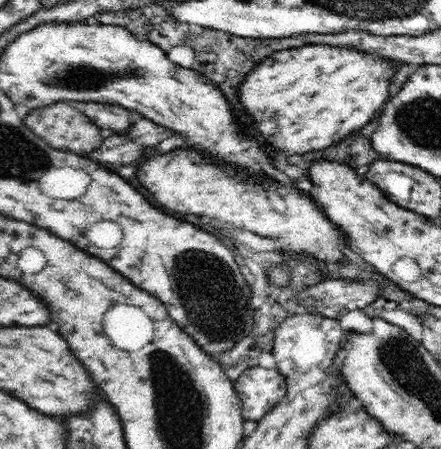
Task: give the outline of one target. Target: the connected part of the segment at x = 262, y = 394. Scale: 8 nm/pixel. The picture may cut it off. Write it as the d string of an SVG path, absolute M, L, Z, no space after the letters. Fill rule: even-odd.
M253 366L233 379L234 389L241 399L241 414L248 421L263 418L285 395L287 383L279 370Z

